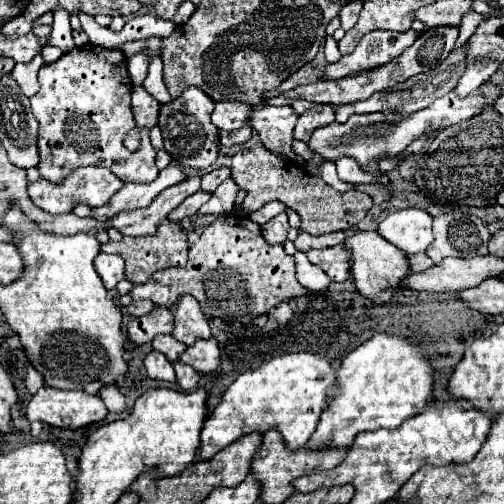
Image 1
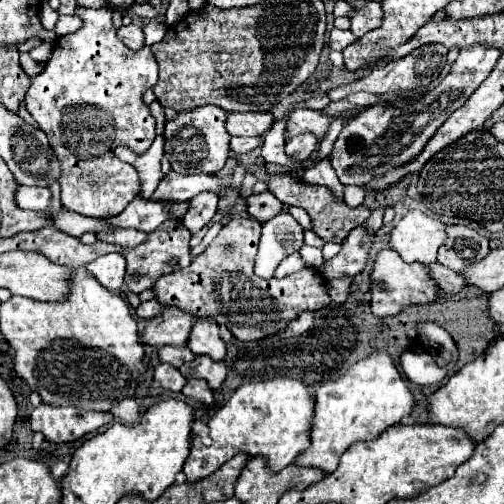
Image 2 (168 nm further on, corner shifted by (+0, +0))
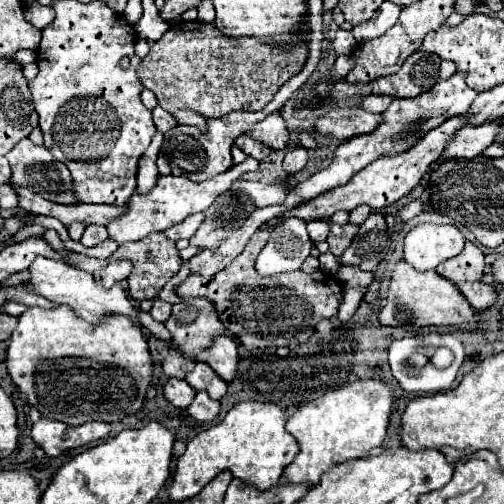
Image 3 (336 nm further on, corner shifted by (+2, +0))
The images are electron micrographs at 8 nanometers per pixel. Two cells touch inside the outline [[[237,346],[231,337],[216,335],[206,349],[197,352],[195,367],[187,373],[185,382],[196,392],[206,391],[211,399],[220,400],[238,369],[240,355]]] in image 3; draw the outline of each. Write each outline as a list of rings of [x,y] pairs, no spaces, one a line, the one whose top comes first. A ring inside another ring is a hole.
[[[225,334],[216,335],[210,345],[197,352],[194,361],[208,363],[225,382],[235,378],[238,369],[238,343]]]
[[[195,362],[193,371],[185,376],[185,382],[196,392],[206,391],[213,400],[220,400],[228,389],[228,382],[223,381],[220,375],[204,362]]]

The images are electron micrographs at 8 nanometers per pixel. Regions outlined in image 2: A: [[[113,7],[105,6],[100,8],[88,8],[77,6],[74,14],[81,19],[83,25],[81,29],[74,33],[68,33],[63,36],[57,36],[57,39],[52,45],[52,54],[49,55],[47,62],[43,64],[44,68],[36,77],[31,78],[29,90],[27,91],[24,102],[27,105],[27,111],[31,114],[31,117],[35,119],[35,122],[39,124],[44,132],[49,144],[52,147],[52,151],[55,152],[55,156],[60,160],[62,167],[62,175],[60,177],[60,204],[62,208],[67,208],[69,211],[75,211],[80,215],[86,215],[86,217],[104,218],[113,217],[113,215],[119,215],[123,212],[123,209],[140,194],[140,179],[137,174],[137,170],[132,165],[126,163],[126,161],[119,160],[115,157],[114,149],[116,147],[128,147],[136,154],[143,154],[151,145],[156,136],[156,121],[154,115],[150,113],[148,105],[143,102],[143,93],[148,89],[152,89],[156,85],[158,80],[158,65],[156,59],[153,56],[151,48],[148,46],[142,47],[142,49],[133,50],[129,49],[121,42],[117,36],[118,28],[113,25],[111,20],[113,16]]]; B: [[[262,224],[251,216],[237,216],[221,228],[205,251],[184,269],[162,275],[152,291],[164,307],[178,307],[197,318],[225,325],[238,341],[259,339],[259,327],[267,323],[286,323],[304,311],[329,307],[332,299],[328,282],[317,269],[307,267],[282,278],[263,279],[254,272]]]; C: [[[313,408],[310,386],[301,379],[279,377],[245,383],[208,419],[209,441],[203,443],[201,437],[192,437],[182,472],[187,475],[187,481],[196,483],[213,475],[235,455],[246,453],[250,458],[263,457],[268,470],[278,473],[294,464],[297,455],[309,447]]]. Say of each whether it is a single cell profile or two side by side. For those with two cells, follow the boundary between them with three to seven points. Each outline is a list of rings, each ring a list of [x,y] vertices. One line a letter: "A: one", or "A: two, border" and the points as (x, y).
A: one
B: one
C: one

